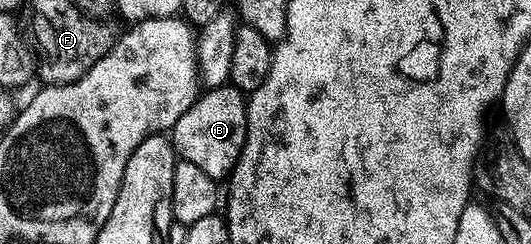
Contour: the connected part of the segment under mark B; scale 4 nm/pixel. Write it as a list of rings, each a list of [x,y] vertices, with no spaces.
[[[225,83],[201,92],[196,102],[174,123],[170,130],[170,140],[176,148],[179,160],[194,163],[201,171],[206,171],[210,179],[223,182],[238,163],[242,147],[248,138],[248,107],[245,94]]]

